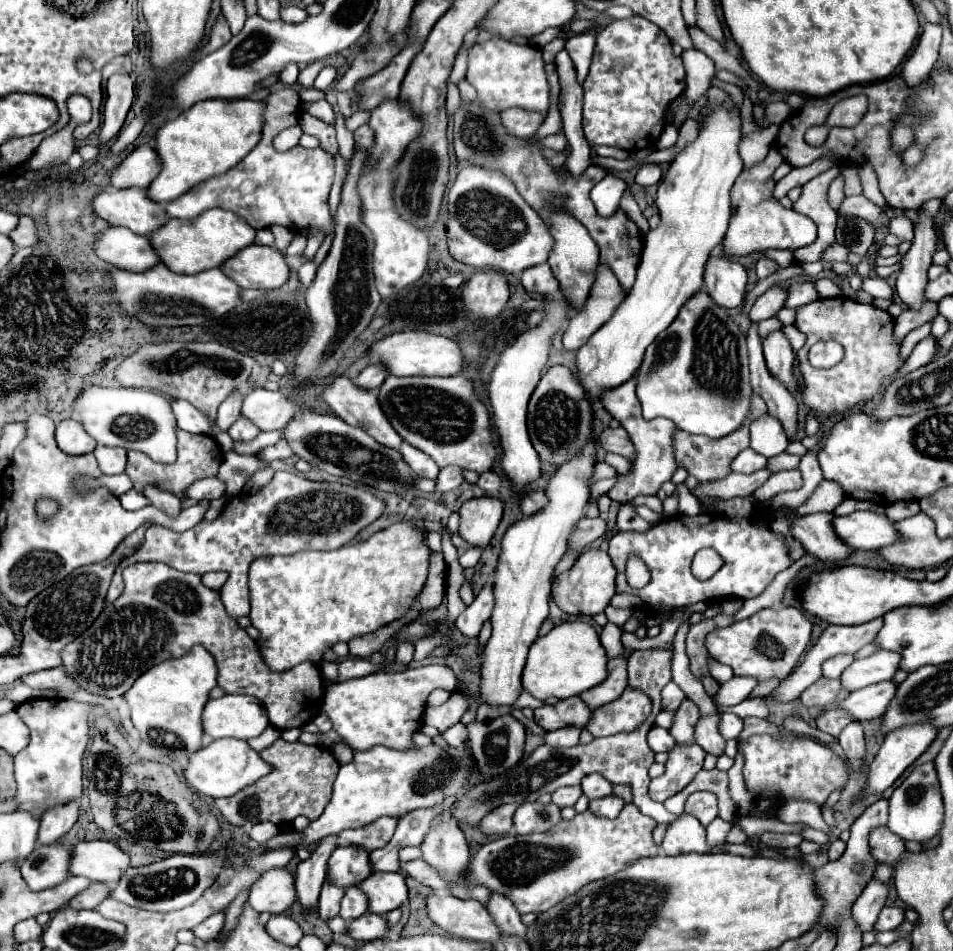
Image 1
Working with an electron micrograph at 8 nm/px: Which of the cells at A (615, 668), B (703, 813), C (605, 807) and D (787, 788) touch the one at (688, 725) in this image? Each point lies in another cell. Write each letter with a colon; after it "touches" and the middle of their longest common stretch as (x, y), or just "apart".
A: apart
B: apart
C: apart
D: apart

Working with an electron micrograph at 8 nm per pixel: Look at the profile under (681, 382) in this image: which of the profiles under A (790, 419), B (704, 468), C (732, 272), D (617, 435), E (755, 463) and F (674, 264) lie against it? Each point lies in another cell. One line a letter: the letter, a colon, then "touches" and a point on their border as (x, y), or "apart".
A: touches (748, 364)
B: touches (724, 436)
C: touches (714, 300)
D: apart
E: apart
F: touches (666, 328)

